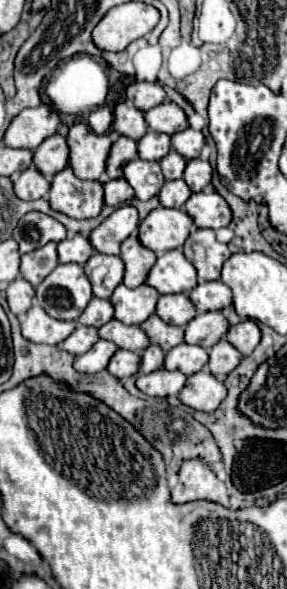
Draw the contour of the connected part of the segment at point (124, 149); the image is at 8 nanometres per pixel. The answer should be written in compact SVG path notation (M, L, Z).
M115 137L109 157L107 157L107 175L111 179L119 179L123 175L123 167L125 163L129 163L131 159L137 157L137 143L131 141L129 137Z

